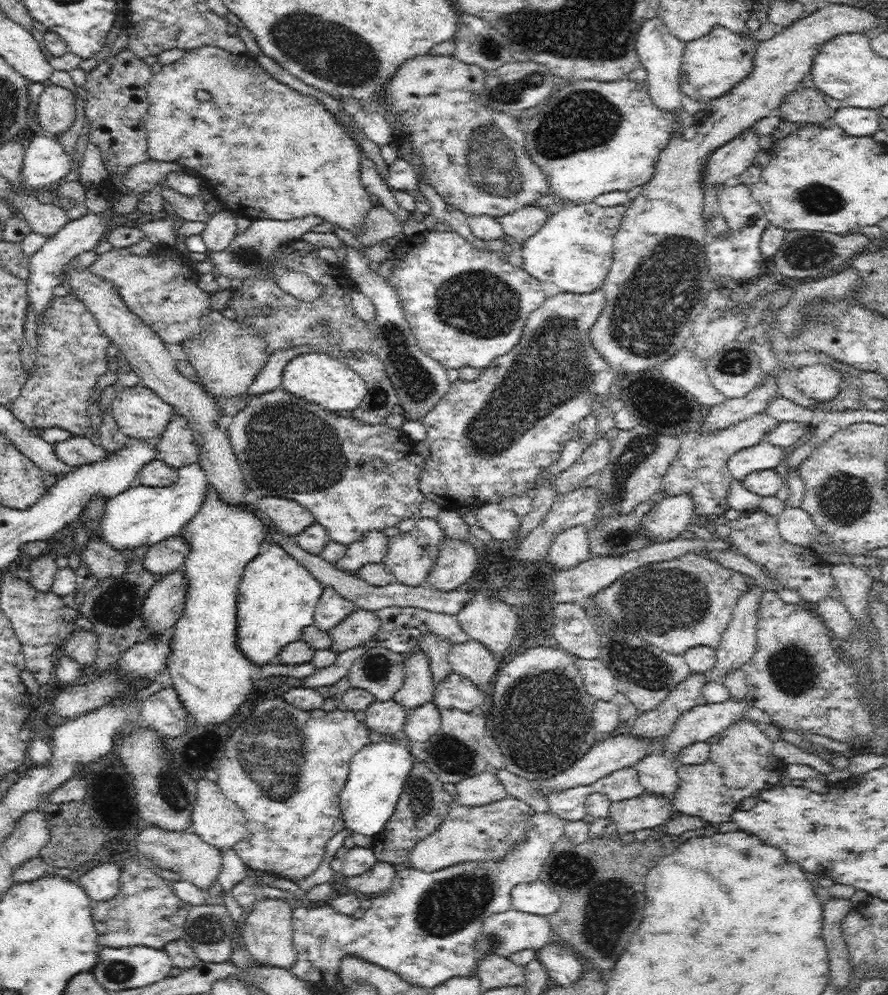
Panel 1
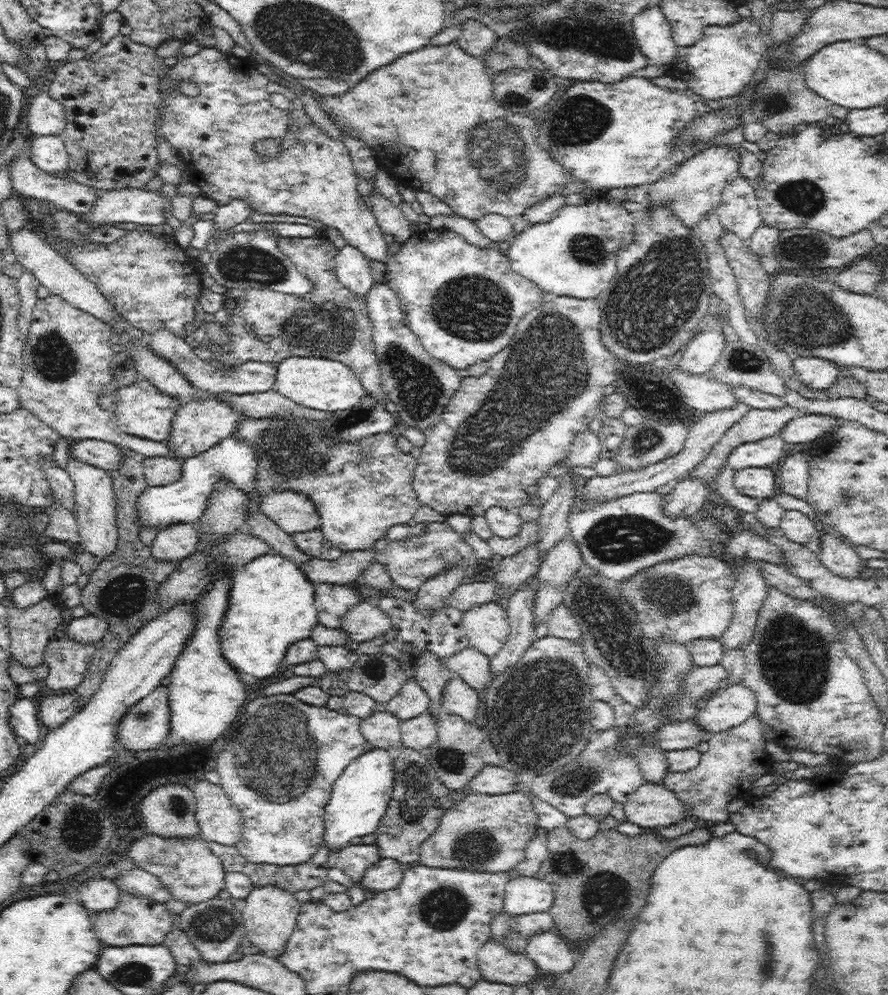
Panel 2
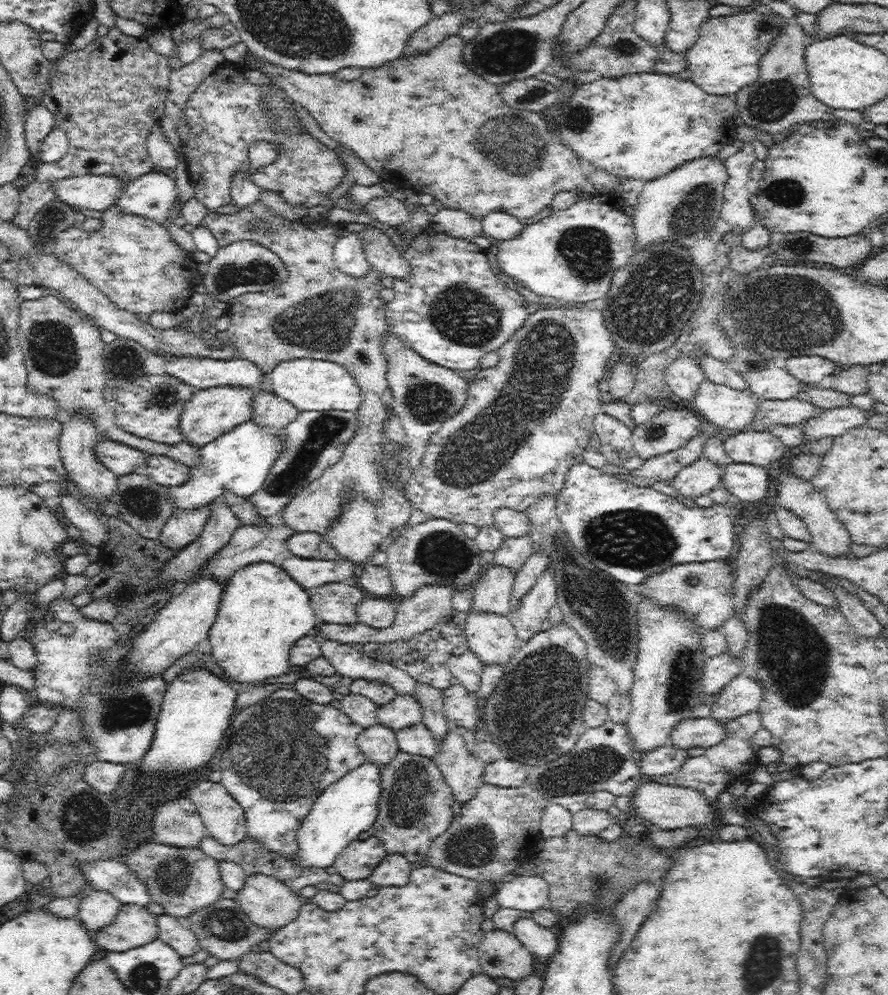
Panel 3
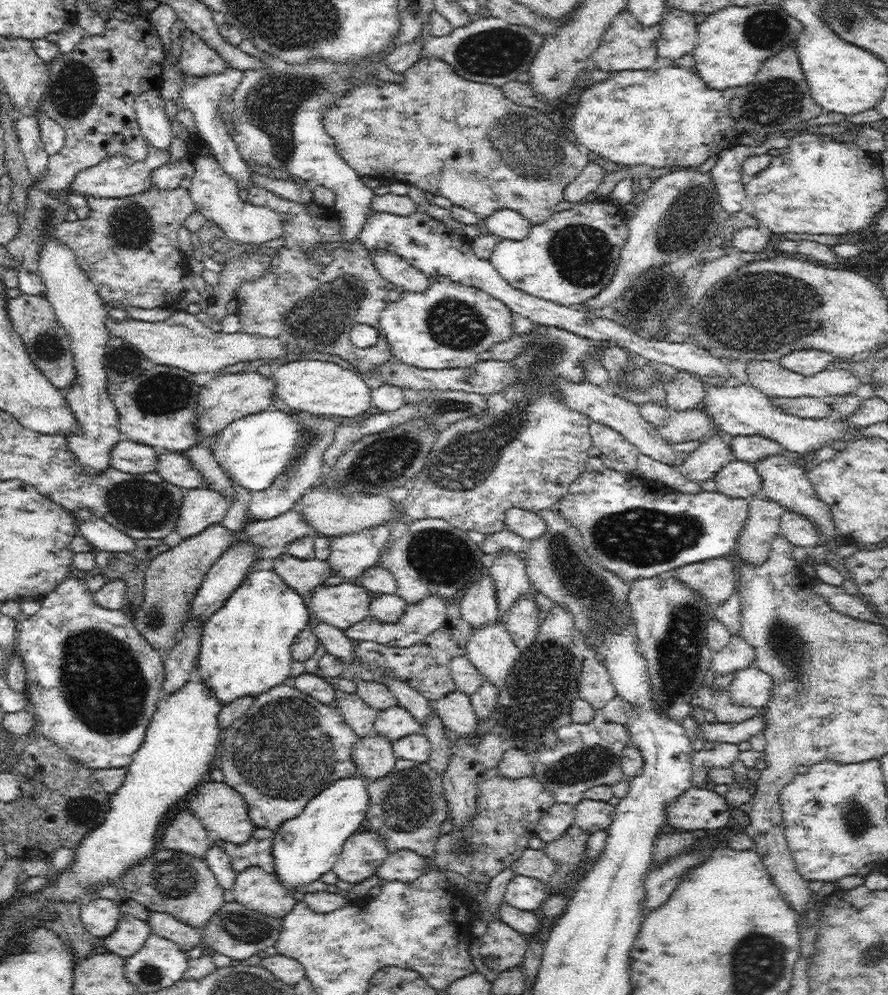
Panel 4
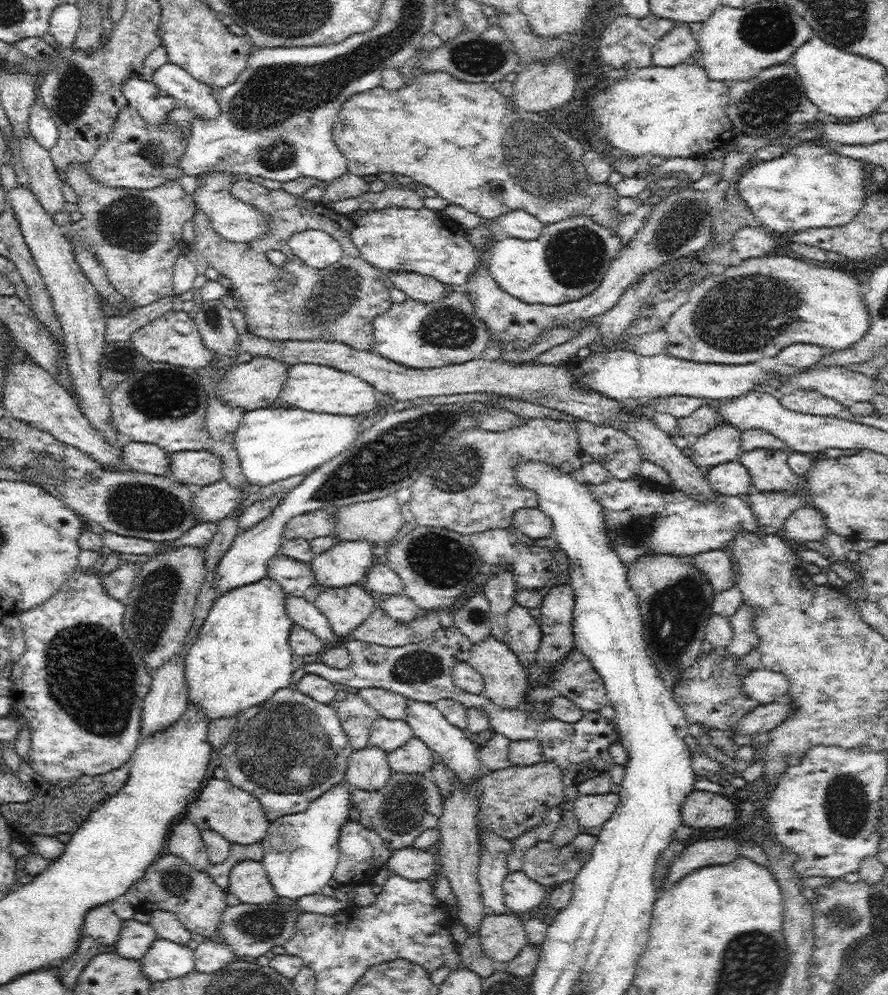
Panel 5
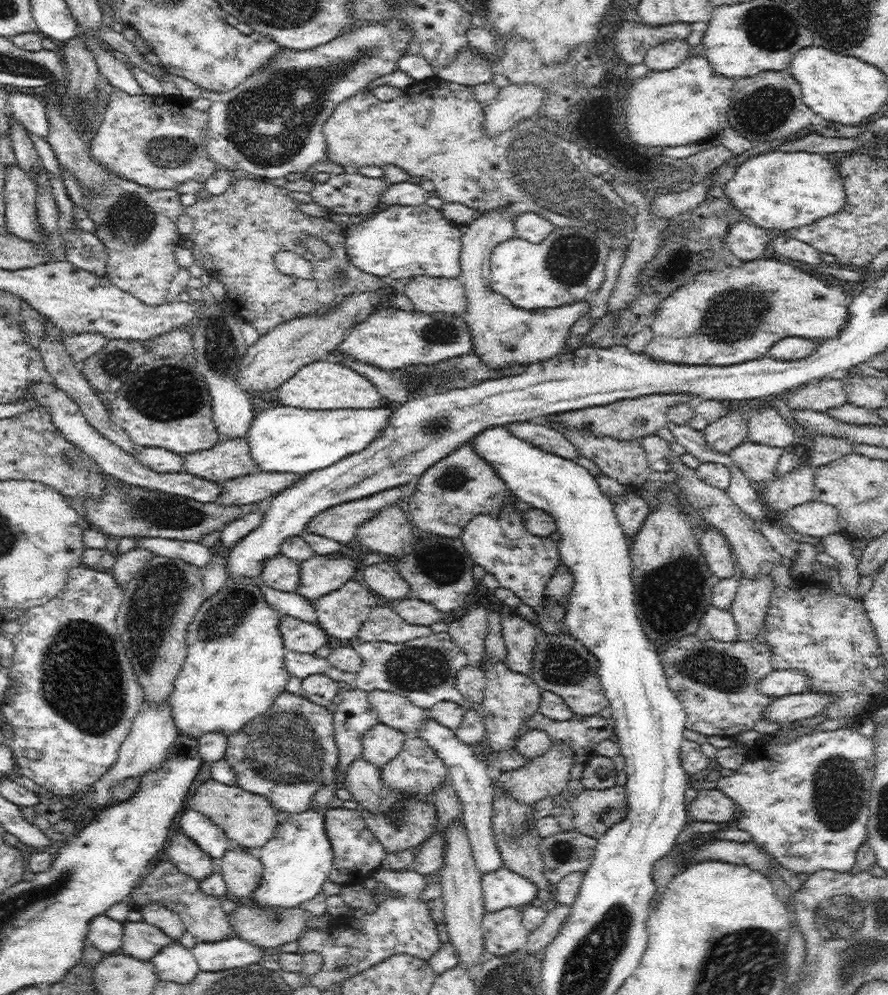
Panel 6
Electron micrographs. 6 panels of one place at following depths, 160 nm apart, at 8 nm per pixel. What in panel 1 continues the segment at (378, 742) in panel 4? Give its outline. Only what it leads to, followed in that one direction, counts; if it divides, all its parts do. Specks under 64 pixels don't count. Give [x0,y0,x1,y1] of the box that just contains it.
[364,700,407,736]

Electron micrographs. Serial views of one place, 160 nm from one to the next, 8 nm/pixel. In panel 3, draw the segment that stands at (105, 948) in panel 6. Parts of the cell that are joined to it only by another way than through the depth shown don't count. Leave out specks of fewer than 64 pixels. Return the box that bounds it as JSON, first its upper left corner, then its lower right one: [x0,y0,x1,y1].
[77,889,122,934]

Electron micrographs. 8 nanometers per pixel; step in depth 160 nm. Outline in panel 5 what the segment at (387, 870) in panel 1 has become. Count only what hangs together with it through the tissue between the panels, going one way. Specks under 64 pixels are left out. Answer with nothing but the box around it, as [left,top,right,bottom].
[383,847,436,880]

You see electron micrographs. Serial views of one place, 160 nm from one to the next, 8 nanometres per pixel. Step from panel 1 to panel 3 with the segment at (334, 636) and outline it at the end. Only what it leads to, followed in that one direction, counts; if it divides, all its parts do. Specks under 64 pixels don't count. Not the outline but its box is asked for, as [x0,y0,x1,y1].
[357,596,396,628]

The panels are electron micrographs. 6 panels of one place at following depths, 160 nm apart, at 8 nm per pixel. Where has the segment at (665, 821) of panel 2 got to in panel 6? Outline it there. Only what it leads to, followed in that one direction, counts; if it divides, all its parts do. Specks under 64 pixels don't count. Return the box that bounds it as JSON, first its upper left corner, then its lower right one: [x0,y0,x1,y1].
[687,789,735,823]

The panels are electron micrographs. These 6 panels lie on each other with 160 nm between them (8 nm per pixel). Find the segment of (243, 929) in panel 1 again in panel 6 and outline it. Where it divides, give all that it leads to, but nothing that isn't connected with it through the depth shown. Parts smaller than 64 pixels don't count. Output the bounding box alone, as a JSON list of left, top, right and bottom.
[218,848,263,898]

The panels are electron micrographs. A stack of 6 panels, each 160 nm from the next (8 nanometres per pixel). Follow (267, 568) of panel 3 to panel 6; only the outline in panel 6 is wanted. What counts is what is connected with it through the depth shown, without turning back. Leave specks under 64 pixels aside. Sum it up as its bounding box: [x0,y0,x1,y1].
[169,579,291,738]

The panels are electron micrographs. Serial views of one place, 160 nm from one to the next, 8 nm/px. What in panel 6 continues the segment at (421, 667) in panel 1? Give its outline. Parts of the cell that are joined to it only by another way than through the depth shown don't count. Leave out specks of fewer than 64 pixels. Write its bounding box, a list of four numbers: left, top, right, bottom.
[362,724,408,769]

